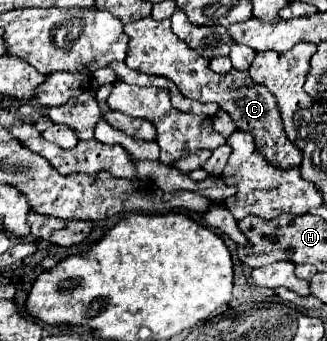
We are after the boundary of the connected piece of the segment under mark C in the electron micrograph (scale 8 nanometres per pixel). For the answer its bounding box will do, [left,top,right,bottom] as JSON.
[124,17,302,167]

